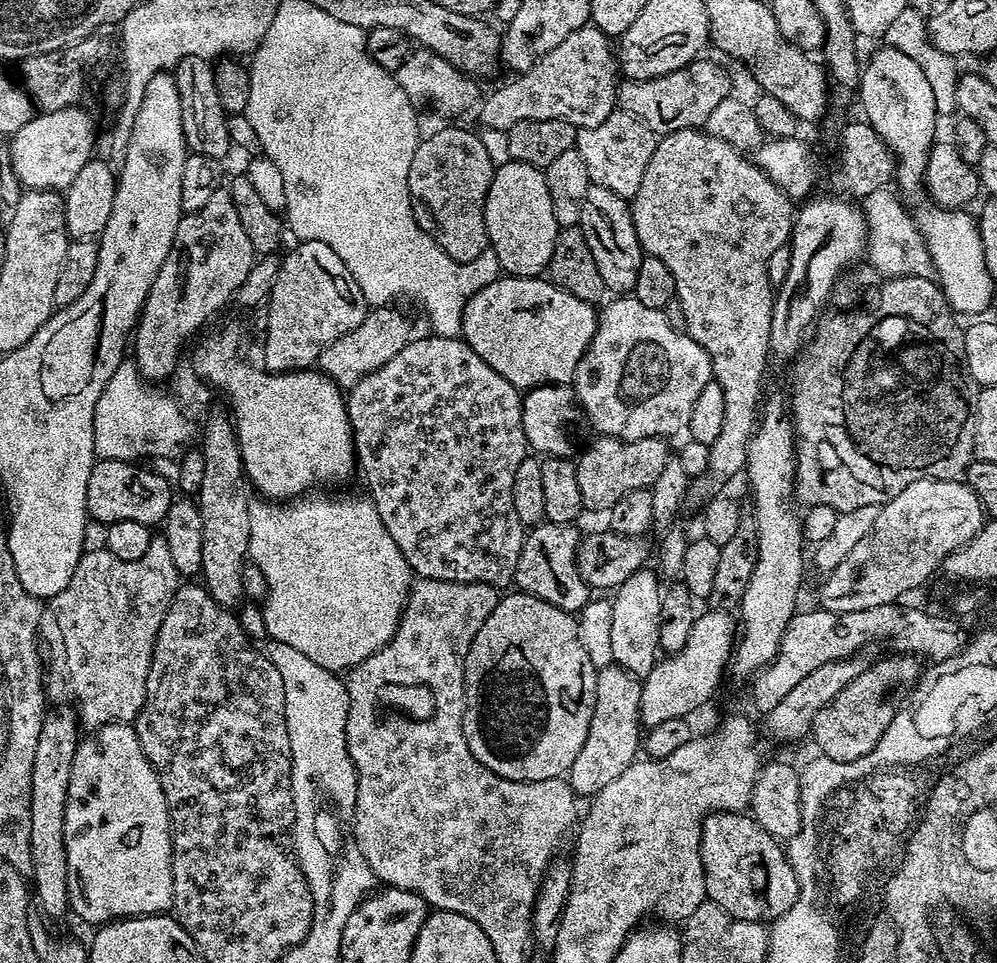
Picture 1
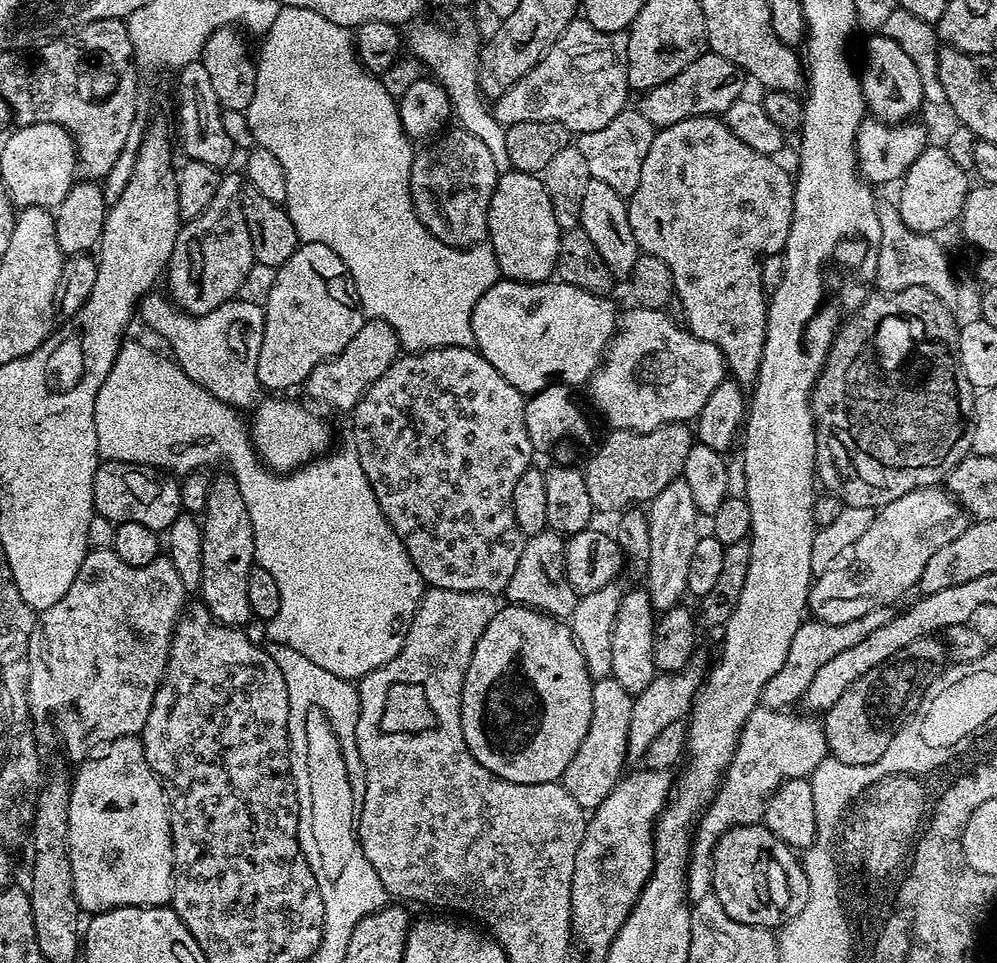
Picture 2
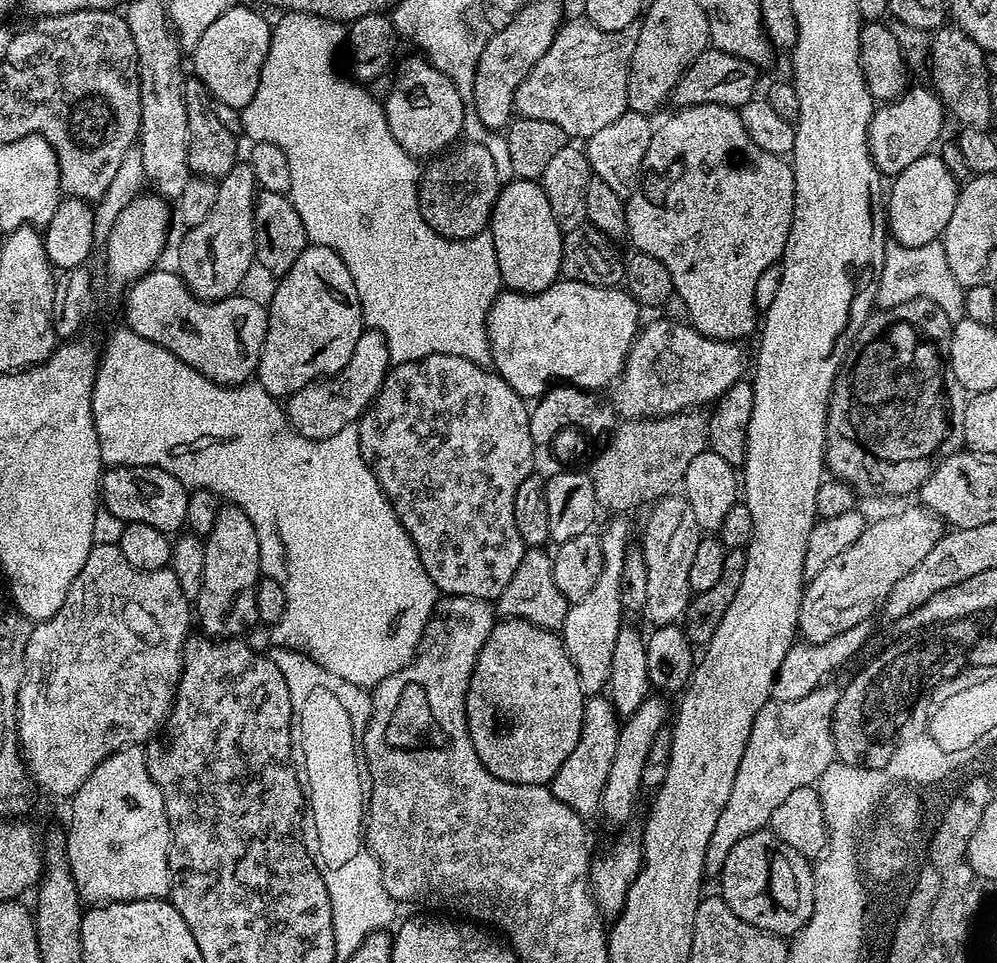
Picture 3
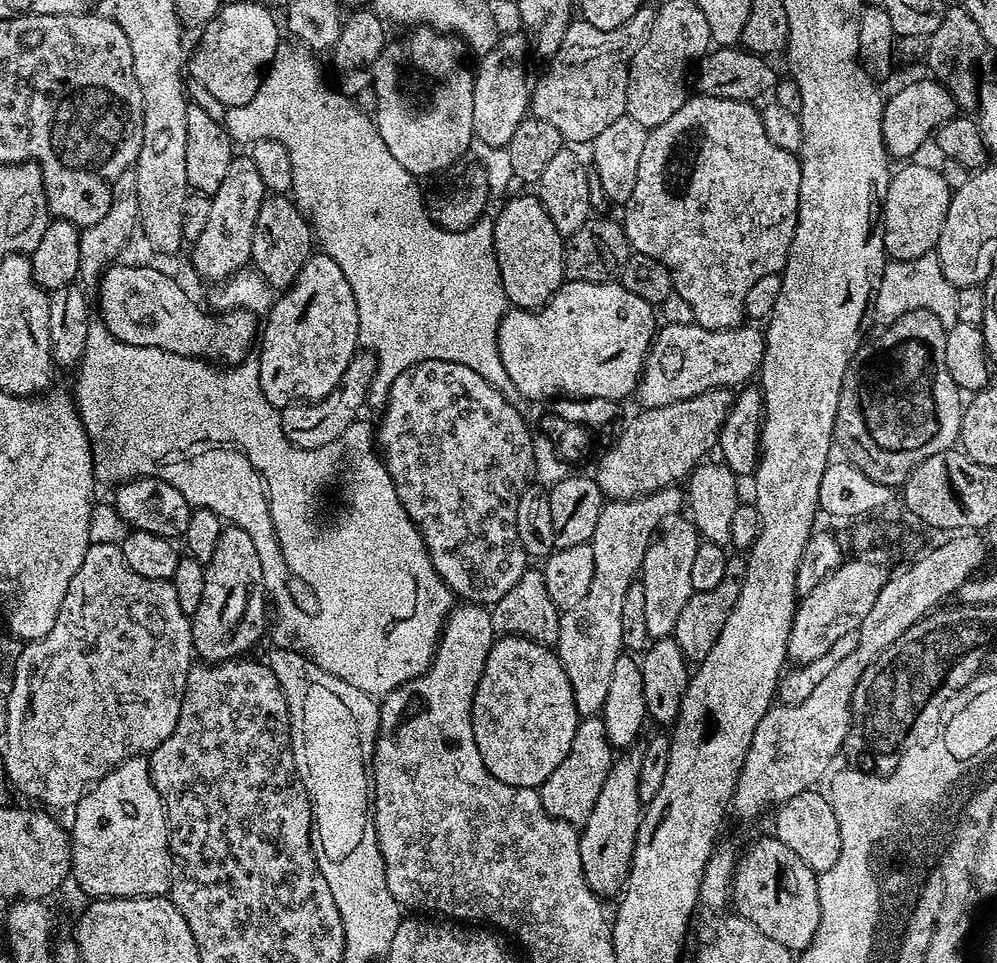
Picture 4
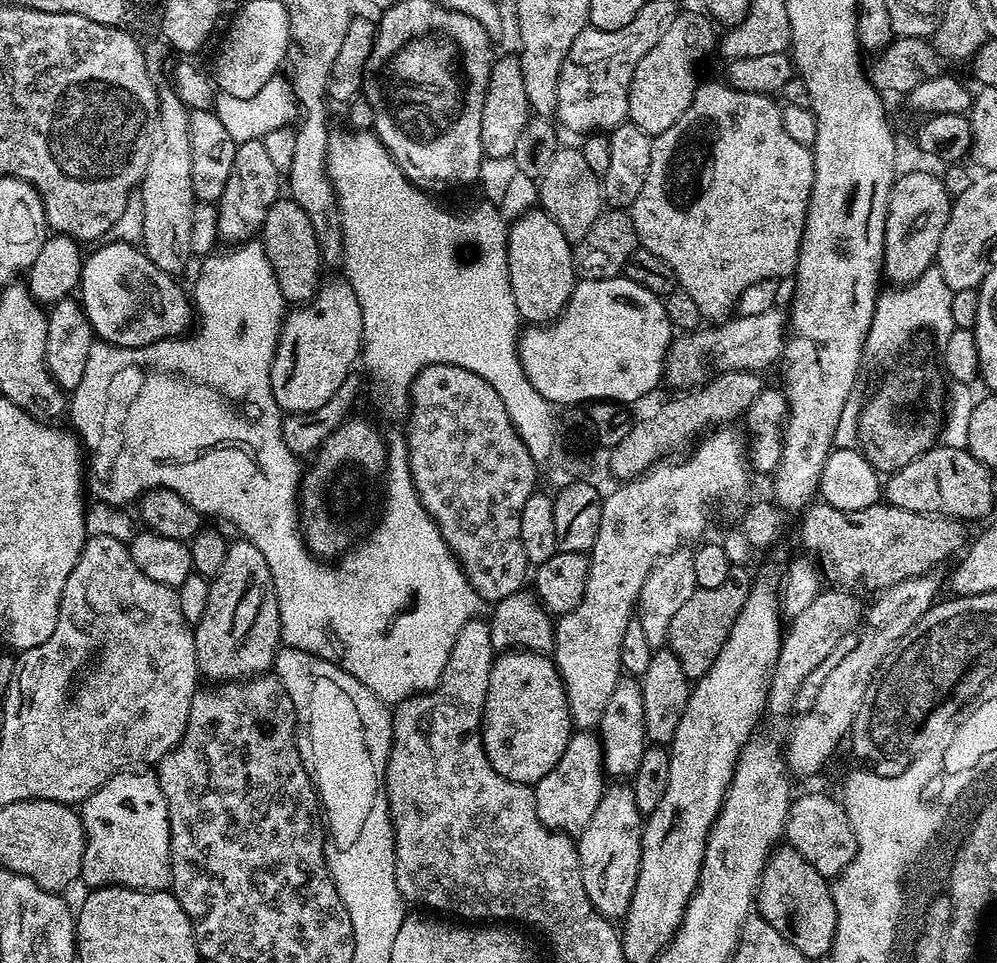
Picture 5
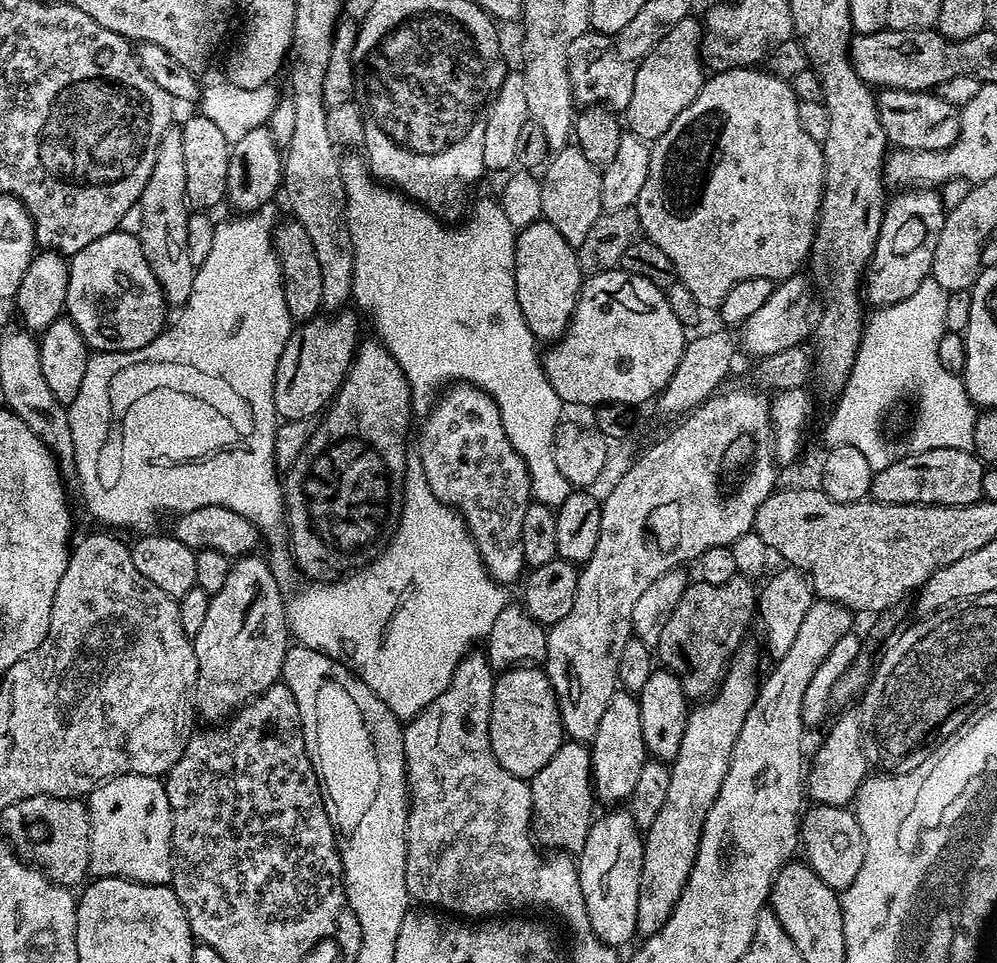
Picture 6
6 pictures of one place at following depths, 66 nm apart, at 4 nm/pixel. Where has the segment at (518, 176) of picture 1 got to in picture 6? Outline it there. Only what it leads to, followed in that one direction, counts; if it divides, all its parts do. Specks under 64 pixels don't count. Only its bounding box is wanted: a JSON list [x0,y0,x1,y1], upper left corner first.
[514,219,582,342]

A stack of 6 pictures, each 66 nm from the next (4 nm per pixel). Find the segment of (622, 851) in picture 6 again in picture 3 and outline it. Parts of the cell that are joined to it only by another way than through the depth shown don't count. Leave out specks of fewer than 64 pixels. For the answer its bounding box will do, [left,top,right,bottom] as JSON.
[600,694,670,824]

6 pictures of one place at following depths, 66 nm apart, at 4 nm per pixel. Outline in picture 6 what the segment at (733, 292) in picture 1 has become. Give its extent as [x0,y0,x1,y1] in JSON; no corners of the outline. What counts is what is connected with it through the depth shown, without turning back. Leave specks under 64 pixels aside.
[635,67,824,309]

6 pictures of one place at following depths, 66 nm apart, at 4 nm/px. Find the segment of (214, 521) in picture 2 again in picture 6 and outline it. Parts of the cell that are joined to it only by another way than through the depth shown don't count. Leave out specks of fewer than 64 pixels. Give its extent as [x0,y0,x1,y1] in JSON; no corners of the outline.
[191,554,290,721]

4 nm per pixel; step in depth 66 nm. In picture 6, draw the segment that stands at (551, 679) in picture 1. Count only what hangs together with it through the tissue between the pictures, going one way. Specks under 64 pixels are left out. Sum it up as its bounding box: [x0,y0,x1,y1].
[488,666,566,778]

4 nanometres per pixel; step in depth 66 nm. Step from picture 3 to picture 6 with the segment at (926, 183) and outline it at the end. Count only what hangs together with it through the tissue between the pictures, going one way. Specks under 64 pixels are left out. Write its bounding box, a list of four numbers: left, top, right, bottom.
[866,186,946,308]

